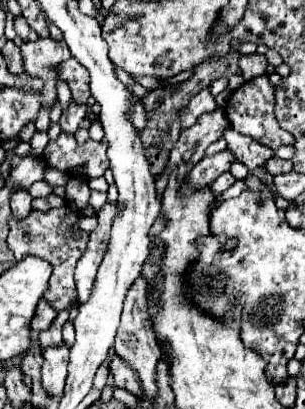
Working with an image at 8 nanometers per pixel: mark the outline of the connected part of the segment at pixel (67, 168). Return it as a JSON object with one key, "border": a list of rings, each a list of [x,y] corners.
{"border":[[[61,132],[55,142],[49,142],[43,150],[43,158],[49,166],[59,168],[65,174],[79,174],[83,172],[87,178],[103,176],[109,168],[107,162],[107,144],[105,140],[93,142],[87,140],[85,144],[77,144],[75,136],[69,132]]]}

